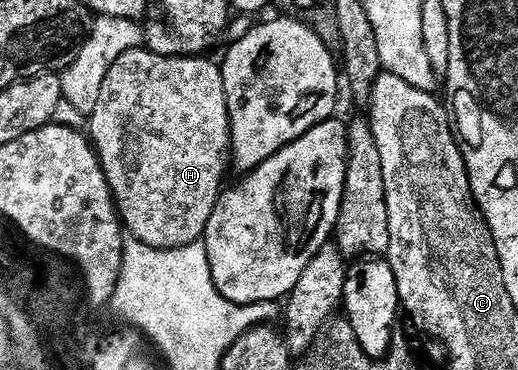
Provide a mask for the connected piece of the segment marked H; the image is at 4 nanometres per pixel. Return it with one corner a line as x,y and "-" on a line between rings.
147,47
135,48
114,66
106,74
106,82
102,82
102,90
98,94
98,102
90,113
92,120
92,132
90,139
96,149
96,157
100,160
102,170
108,179
108,185
112,191
112,197
116,200
116,210
131,239
142,242
151,248
181,248
187,244
197,243
203,237
206,226
210,222
210,214
214,206
220,200
222,189
225,187
224,175
228,172
228,164
233,163
232,158
232,131
230,130
230,114
226,102
226,86
220,73
221,65
216,64
212,58
201,58
199,56
159,56
148,51

